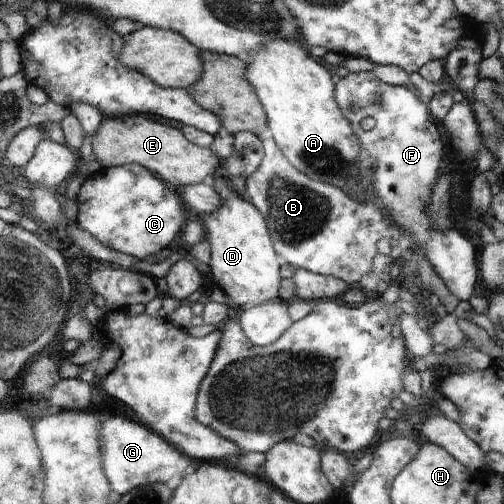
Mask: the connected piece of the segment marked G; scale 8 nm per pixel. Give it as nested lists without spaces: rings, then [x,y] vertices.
[[[126,415],[102,416],[99,439],[102,444],[103,468],[111,490],[121,496],[142,485],[164,484],[172,476],[184,474],[184,470],[193,462],[184,453],[174,450],[162,436],[126,419]]]

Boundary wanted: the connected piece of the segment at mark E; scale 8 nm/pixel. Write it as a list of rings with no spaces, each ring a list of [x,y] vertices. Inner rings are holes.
[[[144,115],[105,118],[91,138],[91,147],[93,156],[101,164],[102,169],[132,163],[139,164],[150,169],[150,172],[156,176],[162,175],[162,180],[176,189],[208,182],[223,162],[210,149],[199,147],[191,142],[181,130],[144,118]]]

